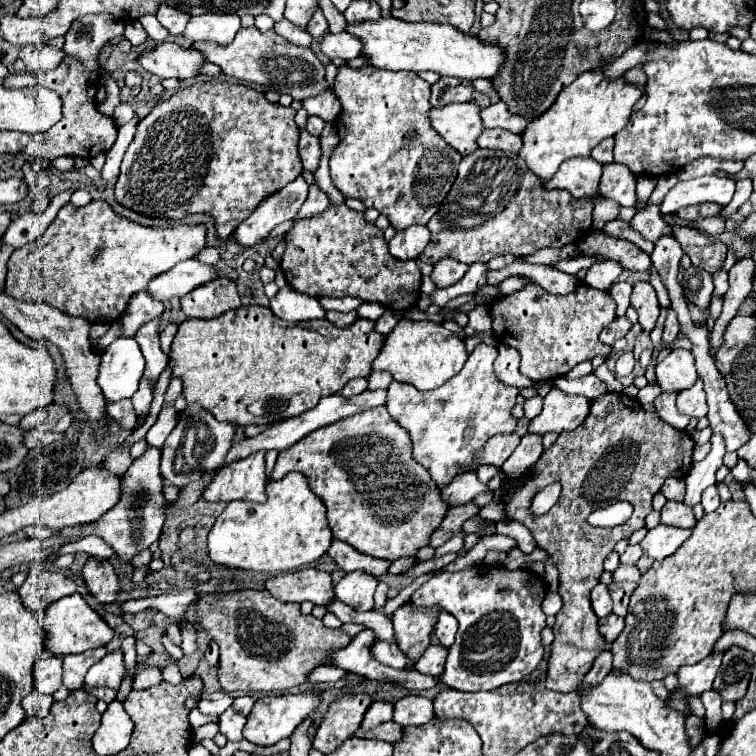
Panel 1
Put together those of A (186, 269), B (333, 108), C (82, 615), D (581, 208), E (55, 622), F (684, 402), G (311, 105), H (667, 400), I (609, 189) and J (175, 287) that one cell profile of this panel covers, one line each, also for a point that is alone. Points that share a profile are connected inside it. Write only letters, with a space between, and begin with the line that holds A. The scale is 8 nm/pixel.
A J
B G
C E
D
F
H
I

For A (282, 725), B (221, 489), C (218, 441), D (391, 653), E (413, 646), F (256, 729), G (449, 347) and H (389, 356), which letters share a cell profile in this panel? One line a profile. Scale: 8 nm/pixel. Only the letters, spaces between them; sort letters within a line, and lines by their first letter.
A F
B
C
D
E
G H

